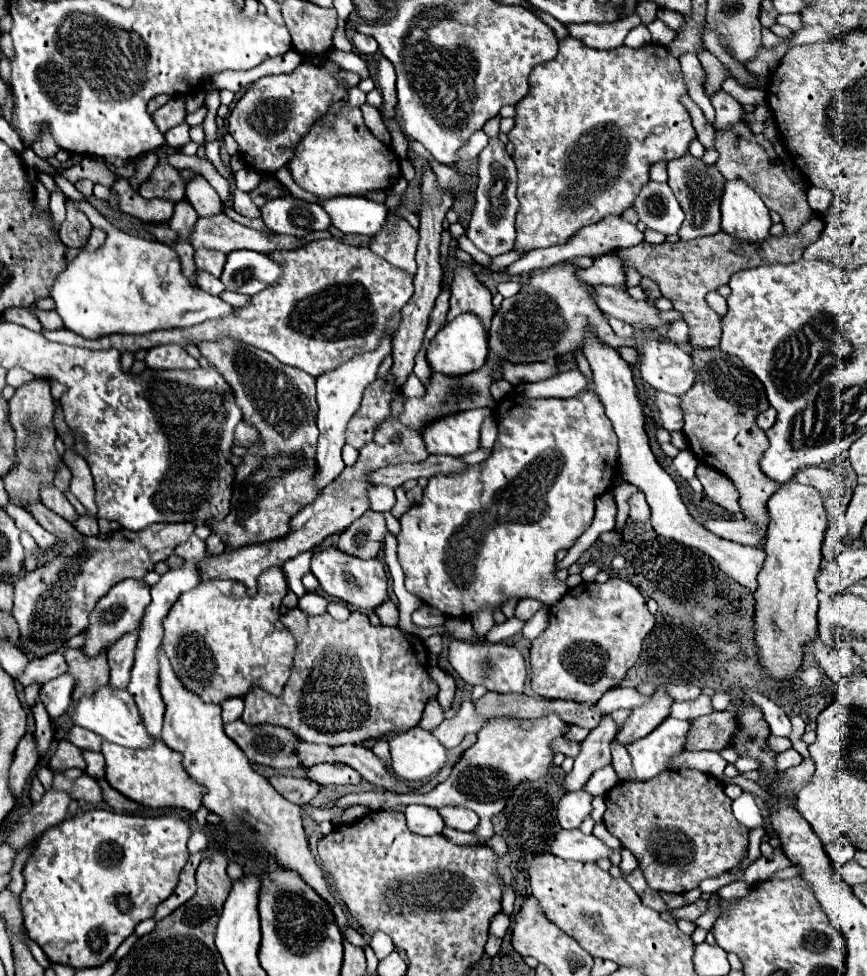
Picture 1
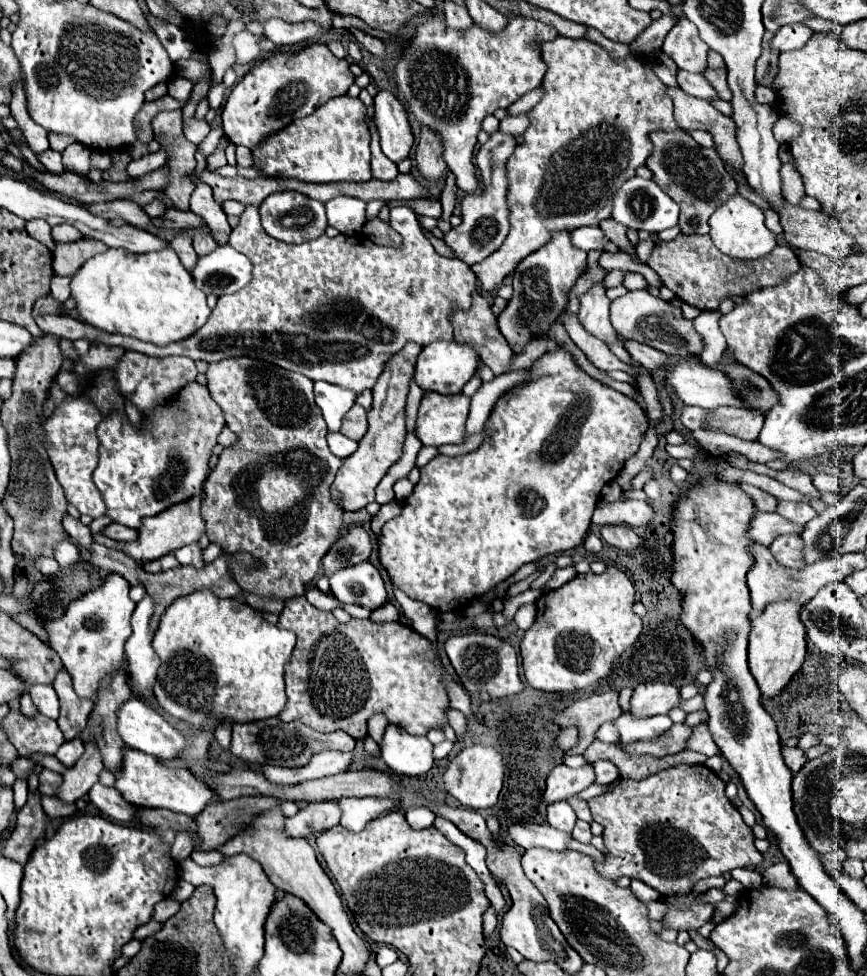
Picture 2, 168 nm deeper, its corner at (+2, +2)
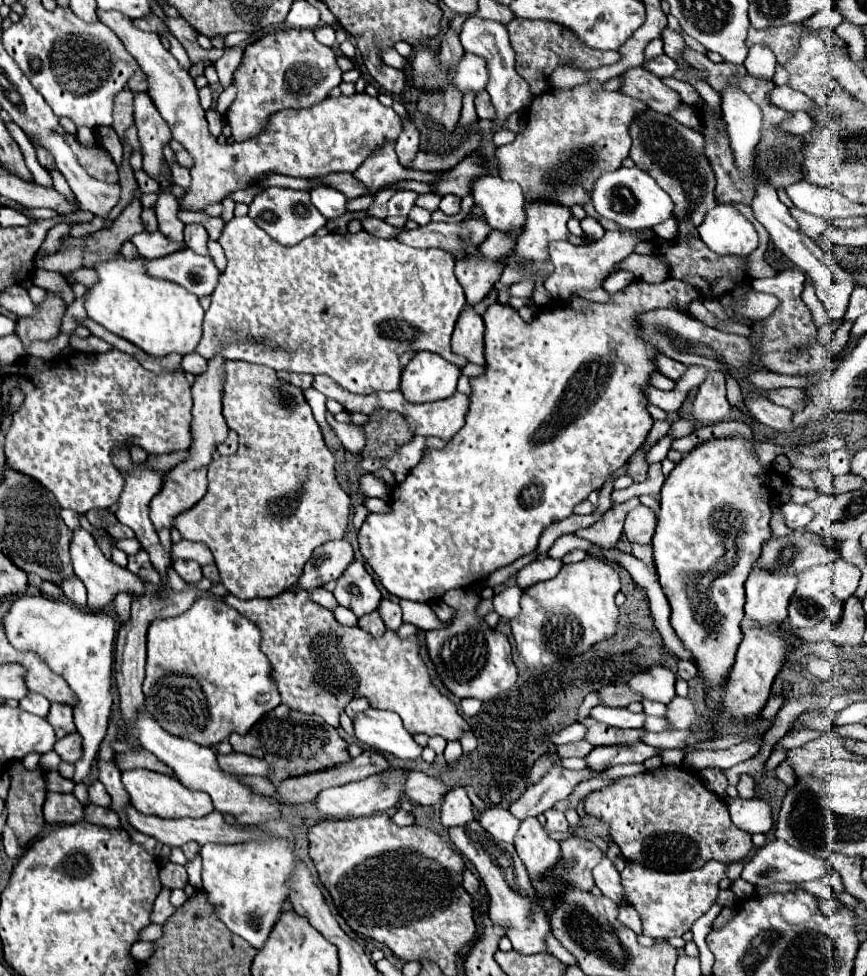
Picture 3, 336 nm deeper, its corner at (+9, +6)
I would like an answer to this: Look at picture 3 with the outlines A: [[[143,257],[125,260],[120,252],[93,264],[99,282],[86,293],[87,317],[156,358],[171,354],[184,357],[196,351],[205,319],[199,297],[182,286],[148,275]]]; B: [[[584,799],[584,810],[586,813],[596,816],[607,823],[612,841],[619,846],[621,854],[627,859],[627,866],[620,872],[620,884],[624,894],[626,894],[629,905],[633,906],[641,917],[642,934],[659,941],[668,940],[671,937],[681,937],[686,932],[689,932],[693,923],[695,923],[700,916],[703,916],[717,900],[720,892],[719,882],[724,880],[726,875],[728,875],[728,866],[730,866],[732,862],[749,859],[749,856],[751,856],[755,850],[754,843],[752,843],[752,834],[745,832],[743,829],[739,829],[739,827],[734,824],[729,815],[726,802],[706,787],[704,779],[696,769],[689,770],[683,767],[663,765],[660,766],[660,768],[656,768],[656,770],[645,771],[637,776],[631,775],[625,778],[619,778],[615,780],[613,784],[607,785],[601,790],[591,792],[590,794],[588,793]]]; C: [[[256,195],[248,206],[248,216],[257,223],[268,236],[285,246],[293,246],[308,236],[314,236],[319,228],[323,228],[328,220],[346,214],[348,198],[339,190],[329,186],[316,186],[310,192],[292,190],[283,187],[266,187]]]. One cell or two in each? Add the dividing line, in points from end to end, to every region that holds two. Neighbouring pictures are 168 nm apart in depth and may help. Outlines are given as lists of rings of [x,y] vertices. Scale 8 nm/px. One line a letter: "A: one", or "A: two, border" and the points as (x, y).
A: one
B: two, border (627, 861), (636, 861), (647, 868), (661, 871), (694, 869), (711, 859), (729, 865)
C: two, border (309, 192), (310, 201), (327, 220)

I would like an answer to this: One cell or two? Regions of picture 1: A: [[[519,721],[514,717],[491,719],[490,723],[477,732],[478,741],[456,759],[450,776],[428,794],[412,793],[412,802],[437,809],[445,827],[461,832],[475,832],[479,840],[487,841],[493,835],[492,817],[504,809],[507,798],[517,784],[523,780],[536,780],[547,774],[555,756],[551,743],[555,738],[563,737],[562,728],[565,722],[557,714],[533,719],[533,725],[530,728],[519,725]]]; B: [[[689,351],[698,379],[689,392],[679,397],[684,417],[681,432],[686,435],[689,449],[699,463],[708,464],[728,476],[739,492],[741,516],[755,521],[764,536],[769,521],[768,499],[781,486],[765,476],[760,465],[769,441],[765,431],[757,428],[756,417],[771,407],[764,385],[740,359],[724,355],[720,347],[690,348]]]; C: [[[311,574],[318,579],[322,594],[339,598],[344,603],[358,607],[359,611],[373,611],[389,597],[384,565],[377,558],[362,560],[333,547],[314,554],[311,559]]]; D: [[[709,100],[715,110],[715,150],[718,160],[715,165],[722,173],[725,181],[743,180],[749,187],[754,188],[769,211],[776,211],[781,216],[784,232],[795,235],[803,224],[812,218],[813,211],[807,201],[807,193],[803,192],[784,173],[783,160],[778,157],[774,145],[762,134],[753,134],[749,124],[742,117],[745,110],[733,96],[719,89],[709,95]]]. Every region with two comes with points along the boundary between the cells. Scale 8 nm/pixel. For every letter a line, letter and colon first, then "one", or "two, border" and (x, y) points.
A: two, border (436, 808), (440, 805), (463, 805), (468, 807), (479, 818), (478, 826), (474, 831)
B: one
C: one
D: two, border (744, 120), (732, 123), (725, 128), (715, 129)

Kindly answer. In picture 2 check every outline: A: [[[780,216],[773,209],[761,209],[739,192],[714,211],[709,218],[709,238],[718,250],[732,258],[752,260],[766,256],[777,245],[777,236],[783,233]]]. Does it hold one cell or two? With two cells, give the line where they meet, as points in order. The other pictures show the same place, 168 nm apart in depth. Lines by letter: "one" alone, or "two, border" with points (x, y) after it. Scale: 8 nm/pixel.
A: two, border (762, 209), (764, 223), (776, 237)

